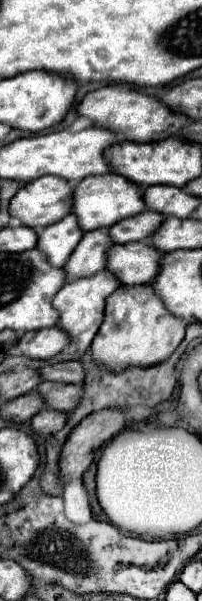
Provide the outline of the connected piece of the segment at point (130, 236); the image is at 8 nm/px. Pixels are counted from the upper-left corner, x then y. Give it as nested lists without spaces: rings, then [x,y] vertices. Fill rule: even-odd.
[[[144,211],[130,219],[124,219],[108,229],[114,243],[130,243],[130,241],[146,241],[158,227],[162,225],[164,217],[154,211]]]

